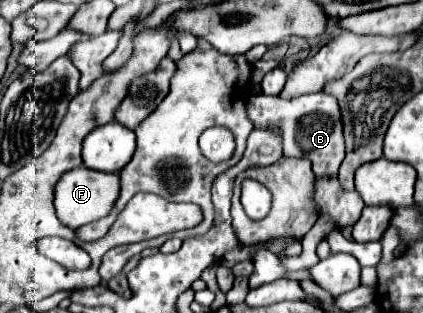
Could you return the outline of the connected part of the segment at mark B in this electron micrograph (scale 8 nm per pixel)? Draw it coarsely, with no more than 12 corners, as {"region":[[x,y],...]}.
{"region":[[324,92],[254,94],[254,128],[280,134],[282,156],[306,156],[318,178],[338,174],[338,102]]}

